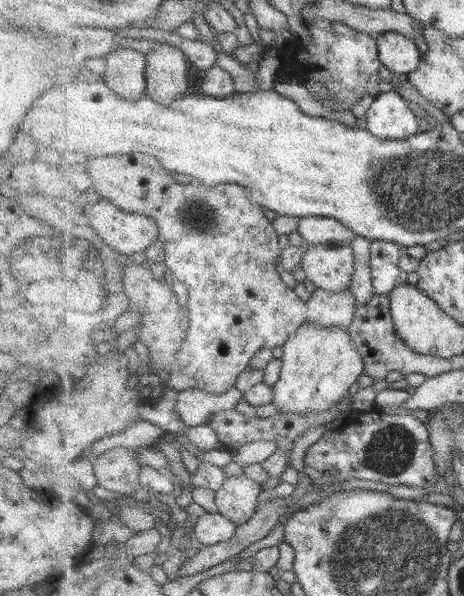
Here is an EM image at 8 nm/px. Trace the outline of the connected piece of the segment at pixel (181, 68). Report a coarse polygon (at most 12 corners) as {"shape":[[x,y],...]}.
{"shape":[[155,43],[146,95],[163,104],[188,92],[188,57]]}

